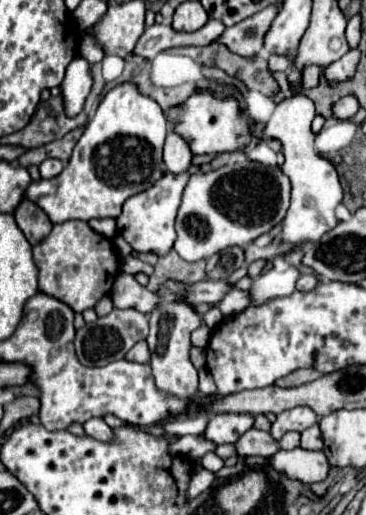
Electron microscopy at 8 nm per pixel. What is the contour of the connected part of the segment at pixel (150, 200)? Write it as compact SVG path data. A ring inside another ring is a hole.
M189 169L187 173L173 175L165 173L151 189L129 197L123 205L123 213L117 217L117 231L125 237L125 241L139 253L157 253L159 257L167 255L173 249L173 243L177 239L175 233L175 215L181 203L181 193L187 185L189 175L197 169Z

